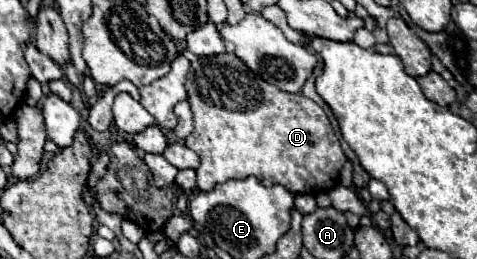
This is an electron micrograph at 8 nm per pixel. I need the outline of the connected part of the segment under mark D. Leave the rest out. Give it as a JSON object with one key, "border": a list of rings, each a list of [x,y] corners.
{"border":[[[234,52],[202,56],[192,62],[186,76],[186,92],[194,114],[194,130],[184,142],[200,156],[200,166],[196,170],[200,190],[212,190],[216,184],[226,180],[244,180],[246,176],[256,176],[264,186],[282,184],[292,194],[326,192],[338,184],[338,174],[346,156],[328,116],[314,100],[302,94],[278,90],[258,78],[258,74],[254,74]]]}

